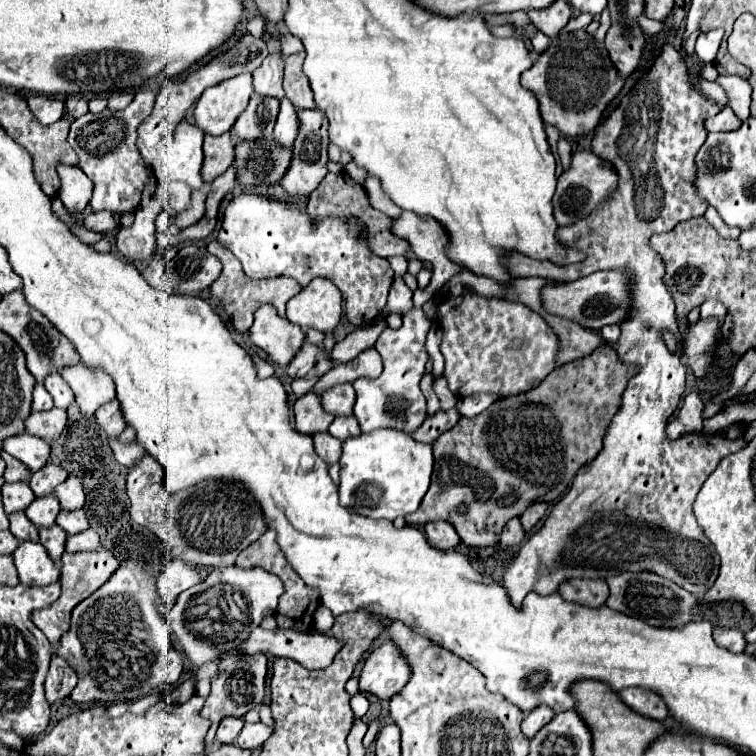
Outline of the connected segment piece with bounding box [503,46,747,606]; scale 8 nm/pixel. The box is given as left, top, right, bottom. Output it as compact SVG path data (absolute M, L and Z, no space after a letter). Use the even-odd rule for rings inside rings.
M663 46L651 70L633 86L627 96L621 98L619 106L603 120L593 138L593 152L603 160L609 160L621 174L615 196L609 202L603 202L597 210L593 210L589 218L557 230L557 240L565 248L585 252L585 260L557 266L549 260L533 260L521 252L509 254L507 270L515 278L541 276L559 282L573 282L597 270L625 272L631 282L631 308L619 324L621 336L617 340L617 356L621 358L621 362L637 368L637 374L629 378L621 398L621 406L611 418L611 424L605 432L603 450L593 462L581 466L569 492L553 506L541 530L535 532L521 546L515 562L505 572L503 586L507 588L509 598L515 606L521 606L523 598L529 592L547 596L557 592L561 582L577 576L607 580L621 572L649 570L667 580L673 580L695 596L703 596L717 580L719 556L693 516L693 502L699 488L719 464L719 460L731 452L737 452L747 442L743 438L731 440L723 434L685 434L677 440L667 440L667 420L671 418L671 412L677 410L679 400L685 392L685 366L681 362L681 332L675 318L675 304L663 284L665 264L661 256L649 246L651 234L669 232L675 224L683 220L703 216L707 202L697 196L693 186L695 154L707 138L707 130L703 126L705 118L715 116L717 112L719 106L707 96L699 94L697 88L689 82L683 56L673 46ZM663 332L671 332L675 336L677 350L669 350L665 346Z

